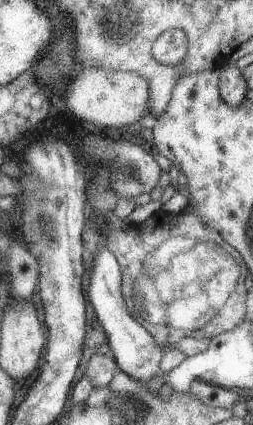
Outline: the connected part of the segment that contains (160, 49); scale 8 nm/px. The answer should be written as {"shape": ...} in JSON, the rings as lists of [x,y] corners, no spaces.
{"shape":[[[166,29],[156,37],[150,47],[152,58],[166,67],[182,63],[186,57],[188,46],[185,31],[182,29]]]}

